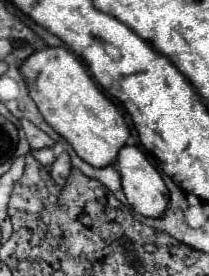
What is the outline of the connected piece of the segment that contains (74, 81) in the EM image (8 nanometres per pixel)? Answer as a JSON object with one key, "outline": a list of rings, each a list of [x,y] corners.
{"outline":[[[64,47],[38,49],[24,61],[20,71],[26,75],[30,95],[48,125],[72,145],[82,161],[92,167],[108,167],[116,163],[118,151],[130,137],[130,127],[118,105],[98,89],[82,61],[72,51]]]}

